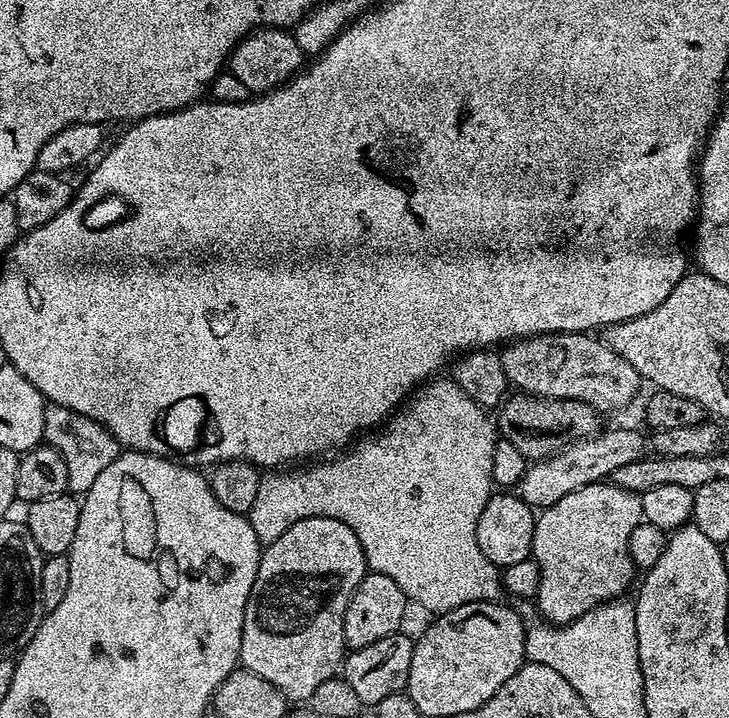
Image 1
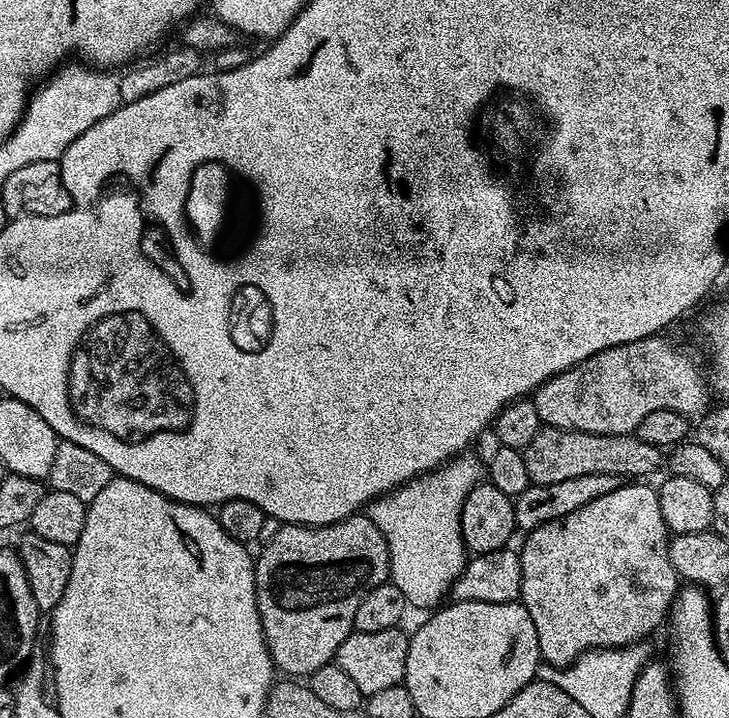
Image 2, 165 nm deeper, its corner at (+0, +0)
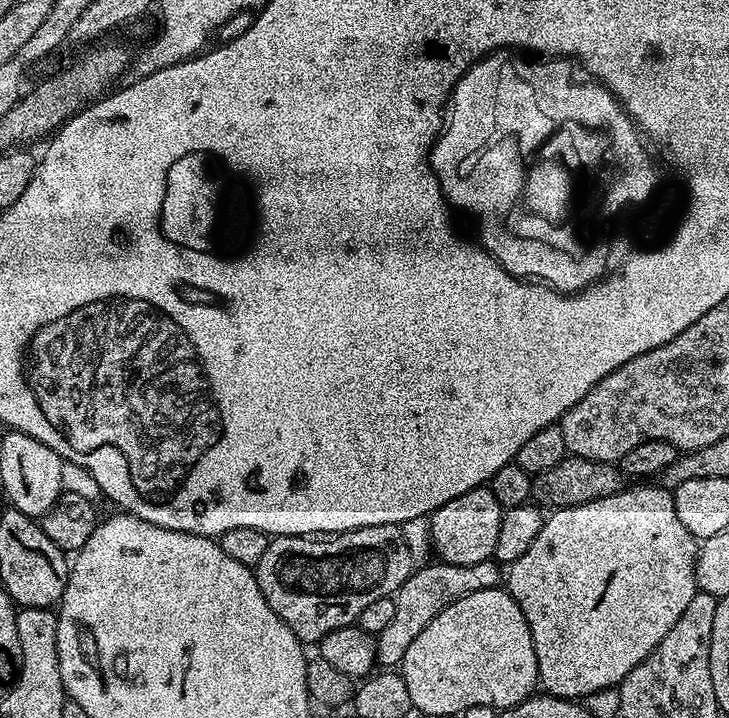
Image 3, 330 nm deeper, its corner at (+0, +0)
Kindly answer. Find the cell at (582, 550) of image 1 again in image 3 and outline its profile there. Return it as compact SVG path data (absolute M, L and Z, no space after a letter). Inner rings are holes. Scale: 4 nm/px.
M628 486L610 498L598 498L582 506L555 509L538 530L538 538L530 542L530 550L526 550L522 558L507 565L506 591L512 595L514 602L518 602L526 618L526 626L530 626L530 638L534 642L534 654L538 658L538 674L540 675L538 684L545 693L560 696L564 700L580 702L594 695L598 690L616 688L626 678L626 674L630 674L630 670L634 670L634 666L642 663L655 650L658 642L662 642L662 638L670 634L670 626L674 626L674 622L678 622L678 618L682 618L682 613L690 606L694 594L698 591L696 587L698 541L678 519L678 510L674 510L672 492L663 486L655 487L631 488Z

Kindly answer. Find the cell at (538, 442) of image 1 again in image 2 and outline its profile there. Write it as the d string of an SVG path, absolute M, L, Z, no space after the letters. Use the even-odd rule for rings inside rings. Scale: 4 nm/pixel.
M541 427L540 433L523 450L526 462L526 474L530 474L533 484L551 486L553 482L566 482L570 478L582 478L582 474L614 474L621 478L648 478L651 472L656 472L665 463L663 451L646 442L642 442L634 434L631 436L607 436L606 434L586 434L574 430Z

